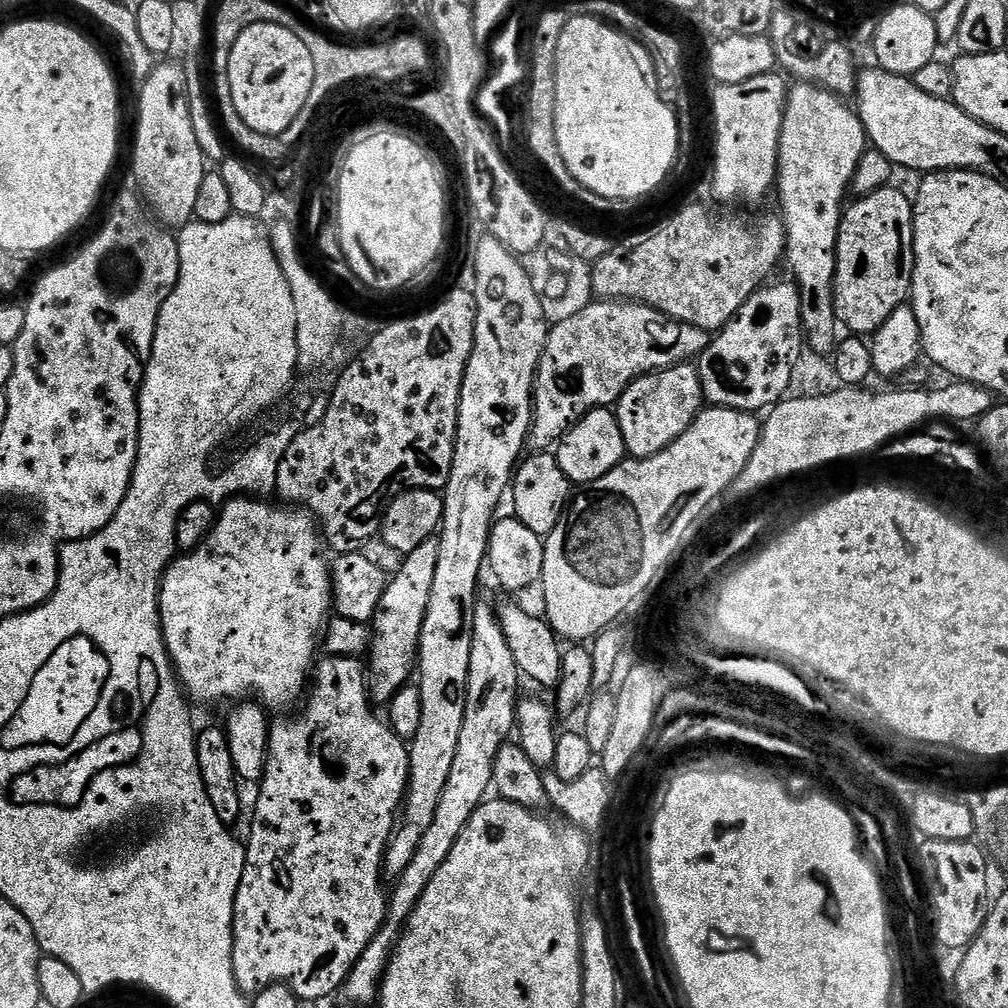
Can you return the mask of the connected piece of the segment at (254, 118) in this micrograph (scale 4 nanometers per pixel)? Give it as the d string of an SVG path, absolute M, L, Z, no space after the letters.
M280 23L251 24L246 30L242 30L242 34L238 34L238 42L234 42L234 46L230 50L228 85L230 86L230 98L234 98L234 110L238 110L238 118L242 118L242 122L246 122L246 126L250 126L250 130L254 130L266 138L283 137L290 130L294 118L298 118L298 114L302 114L302 110L310 98L310 90L314 86L314 58L310 58L310 50L306 50L306 42L302 42L302 38L298 38L298 34L294 34L289 28L282 27Z

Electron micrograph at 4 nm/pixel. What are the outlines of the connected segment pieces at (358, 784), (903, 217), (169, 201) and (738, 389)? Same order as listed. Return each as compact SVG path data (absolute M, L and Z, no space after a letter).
M333 656L322 660L315 665L311 673L311 688L303 705L304 713L296 717L288 716L292 714L277 715L280 717L271 721L268 730L268 757L264 763L264 779L258 784L260 797L257 798L256 809L252 812L252 833L249 834L248 840L246 839L242 882L238 886L232 919L232 969L237 986L245 994L261 992L271 984L287 984L293 994L304 1002L324 1000L335 992L337 995L343 989L350 970L358 962L366 946L378 934L384 924L384 917L388 914L388 896L386 888L380 885L380 876L382 877L384 849L392 839L404 794L408 790L409 745L401 740L381 717L380 721L372 713L373 705L370 703L370 688L366 683L366 664L363 659L355 656Z
M896 186L879 188L874 194L853 199L843 209L836 239L836 281L833 306L839 323L852 334L875 334L894 314L905 307L914 274L913 201Z
M168 62L157 63L142 84L144 89L140 92L140 125L136 128L132 172L140 183L139 191L147 207L169 229L179 230L194 217L194 202L198 199L198 186L202 186L206 159L194 134L184 70L179 63L164 63Z
M769 283L757 290L698 357L704 399L709 405L760 414L789 395L794 364L806 341L800 290L795 283L787 283Z

